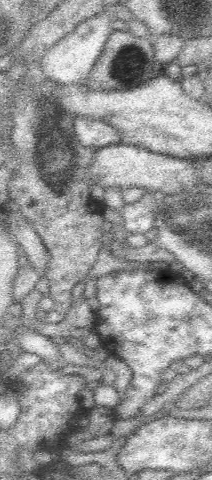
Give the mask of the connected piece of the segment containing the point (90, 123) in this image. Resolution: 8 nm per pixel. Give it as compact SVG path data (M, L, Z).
M77 117L73 121L73 129L81 146L96 151L111 143L120 142L119 132L107 121L101 121L101 119Z

